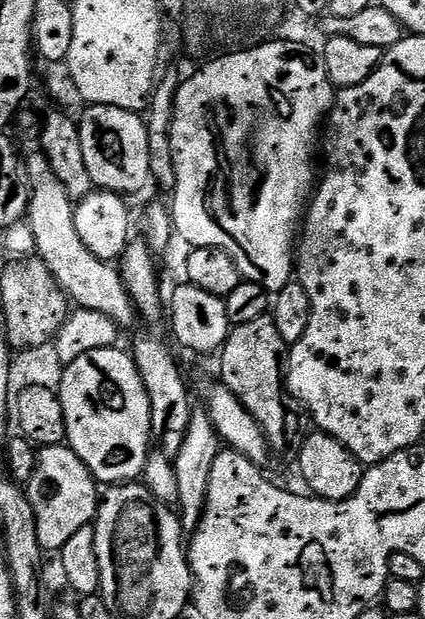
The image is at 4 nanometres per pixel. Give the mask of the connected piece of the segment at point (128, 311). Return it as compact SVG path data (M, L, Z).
M36 149L28 155L26 152L25 166L27 182L31 185L31 200L27 206L25 222L33 233L34 254L47 266L55 284L67 294L68 300L76 308L104 314L123 329L133 326L137 320L135 302L125 289L122 274L116 268L114 271L111 268L114 266L108 260L98 259L89 253L85 241L81 241L81 236L77 234L71 192L58 179L42 150Z

